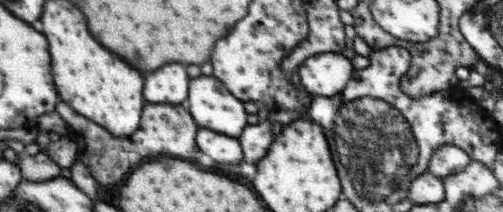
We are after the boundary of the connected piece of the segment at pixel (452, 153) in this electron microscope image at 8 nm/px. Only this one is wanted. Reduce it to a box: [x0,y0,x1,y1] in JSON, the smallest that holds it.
[426,145,470,178]

